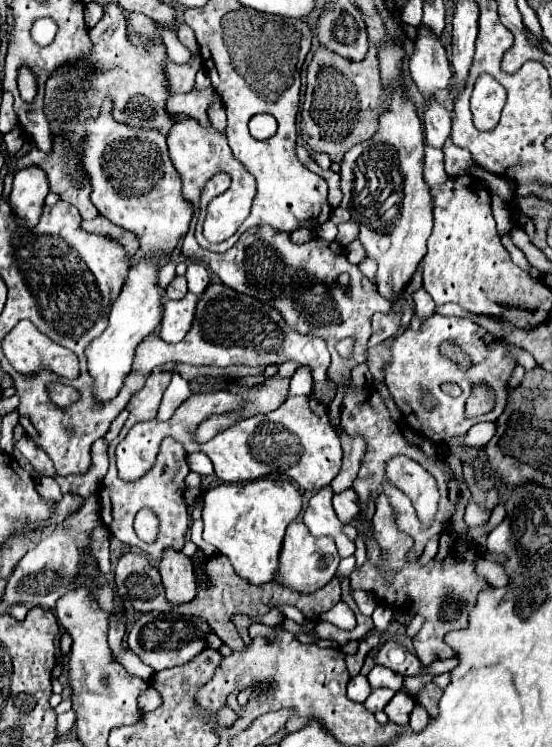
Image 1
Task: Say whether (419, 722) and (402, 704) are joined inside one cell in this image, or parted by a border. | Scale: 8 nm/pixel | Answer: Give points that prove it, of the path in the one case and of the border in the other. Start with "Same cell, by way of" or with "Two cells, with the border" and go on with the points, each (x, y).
Two cells, with the border (407, 727), (407, 725), (409, 724), (410, 714), (412, 713), (412, 710), (415, 706), (415, 702)

